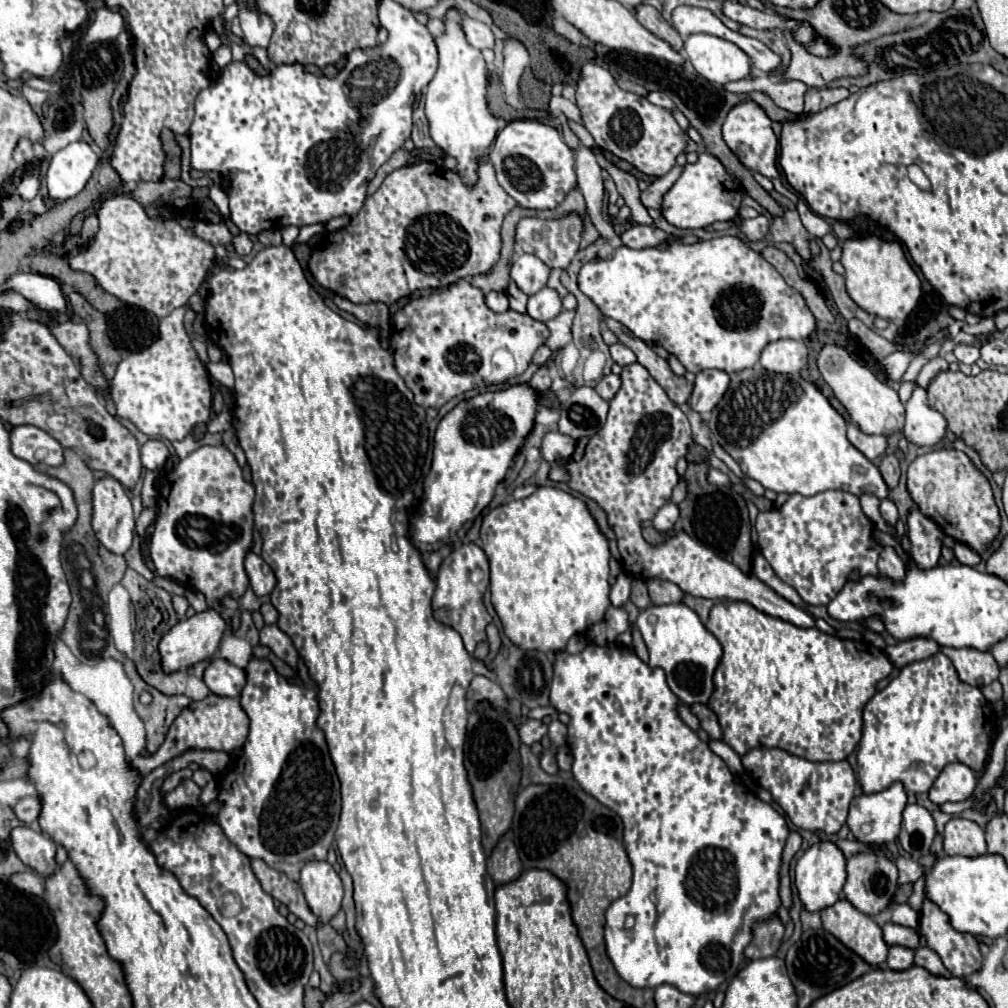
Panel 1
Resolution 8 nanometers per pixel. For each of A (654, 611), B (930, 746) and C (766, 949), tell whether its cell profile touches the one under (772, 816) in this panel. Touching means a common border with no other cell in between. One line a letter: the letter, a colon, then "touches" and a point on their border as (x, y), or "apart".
A: touches (665, 679)
B: apart
C: touches (752, 935)

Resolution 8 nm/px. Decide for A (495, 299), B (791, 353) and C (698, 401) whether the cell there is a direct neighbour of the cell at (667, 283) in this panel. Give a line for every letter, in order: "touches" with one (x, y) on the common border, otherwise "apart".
A: apart
B: touches (777, 340)
C: touches (714, 368)

